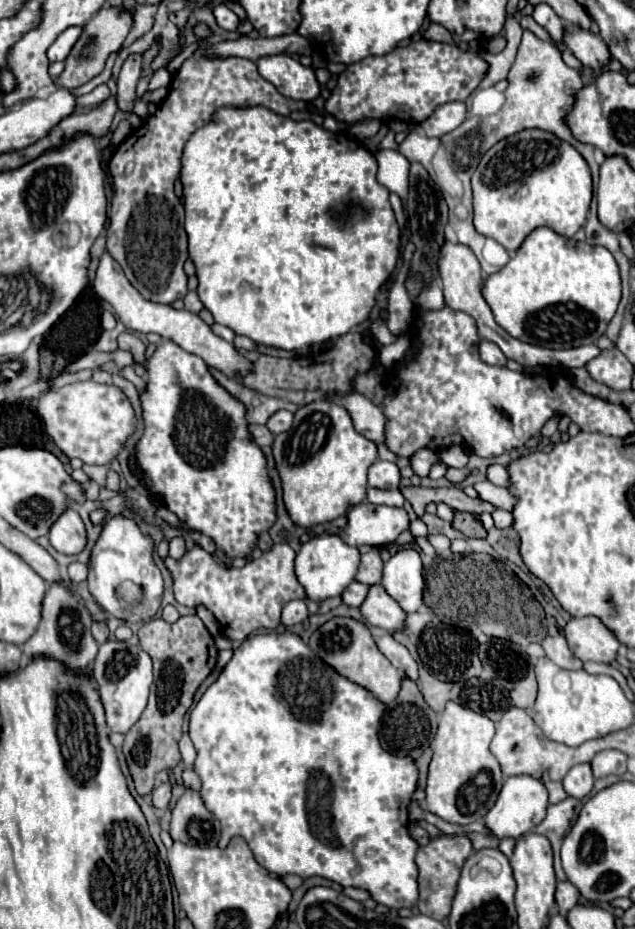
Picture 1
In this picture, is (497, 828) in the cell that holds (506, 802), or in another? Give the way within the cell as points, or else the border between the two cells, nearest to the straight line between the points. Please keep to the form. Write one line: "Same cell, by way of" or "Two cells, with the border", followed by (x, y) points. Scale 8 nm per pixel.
Same cell, by way of (500, 825)

